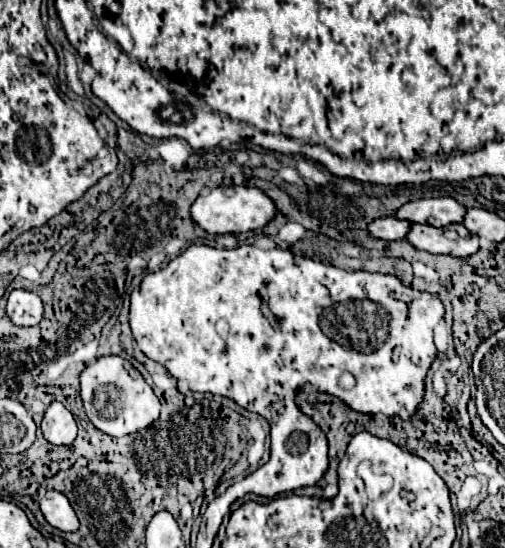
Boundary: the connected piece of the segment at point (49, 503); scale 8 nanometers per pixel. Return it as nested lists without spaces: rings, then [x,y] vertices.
[[[49,490],[39,500],[39,504],[41,504],[41,512],[43,512],[45,520],[53,528],[63,530],[63,532],[75,532],[79,528],[79,518],[65,494],[61,494],[57,490]]]

